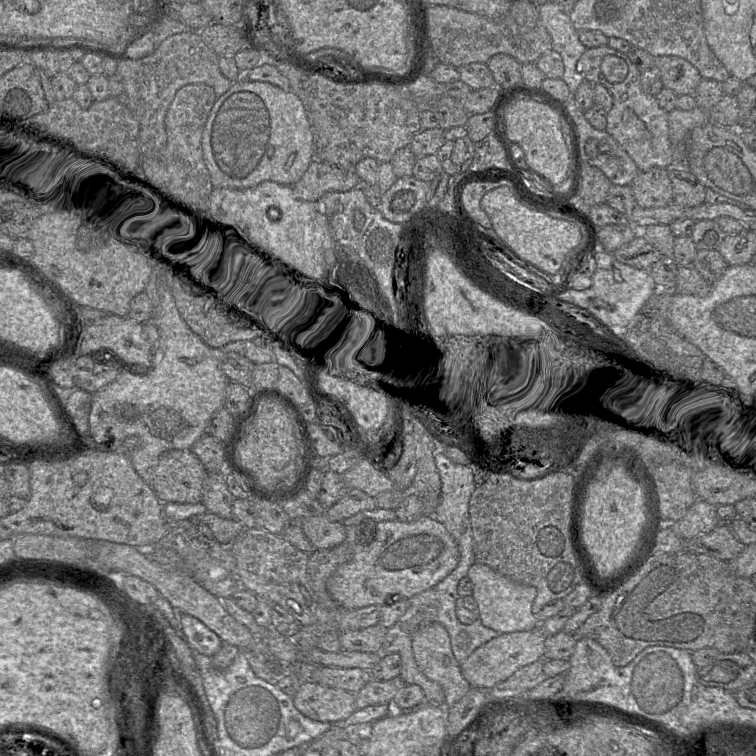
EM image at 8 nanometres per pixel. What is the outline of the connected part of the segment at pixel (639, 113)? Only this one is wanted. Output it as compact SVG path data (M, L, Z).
M607 45L586 48L577 62L577 71L582 73L585 80L592 84L602 84L611 94L613 105L606 113L607 131L627 152L635 162L639 171L647 171L652 168L669 168L673 166L673 147L670 142L668 112L663 110L655 96L646 94L641 88L640 70L630 59Z

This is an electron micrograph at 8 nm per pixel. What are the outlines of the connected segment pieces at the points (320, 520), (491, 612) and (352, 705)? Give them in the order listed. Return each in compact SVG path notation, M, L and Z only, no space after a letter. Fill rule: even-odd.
M325 514L303 518L302 529L316 550L333 548L346 540L344 524L331 521Z
M478 561L471 565L467 576L472 581L472 596L478 605L479 618L484 626L499 633L531 631L539 626L540 622L532 611L537 596L534 586L516 583Z
M311 682L300 685L293 704L307 718L322 723L345 720L357 710L355 694Z

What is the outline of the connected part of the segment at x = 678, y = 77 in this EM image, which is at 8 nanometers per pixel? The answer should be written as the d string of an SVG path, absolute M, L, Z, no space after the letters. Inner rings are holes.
M676 56L654 57L664 87L679 95L693 95L701 81L698 70L688 61Z

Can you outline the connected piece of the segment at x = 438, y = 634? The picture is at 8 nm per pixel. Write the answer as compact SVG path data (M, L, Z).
M434 621L417 630L412 638L412 649L415 661L425 676L443 688L446 709L452 707L471 689L470 683L463 676L461 666L452 652L449 633L440 622Z

